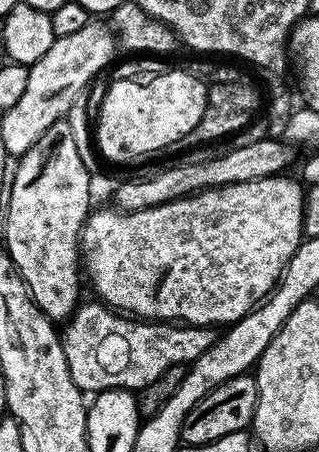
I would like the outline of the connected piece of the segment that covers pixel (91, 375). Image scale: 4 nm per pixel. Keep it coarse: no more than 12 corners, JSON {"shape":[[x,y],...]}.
{"shape":[[78,305],[61,334],[83,392],[140,392],[203,356],[203,326]]}

